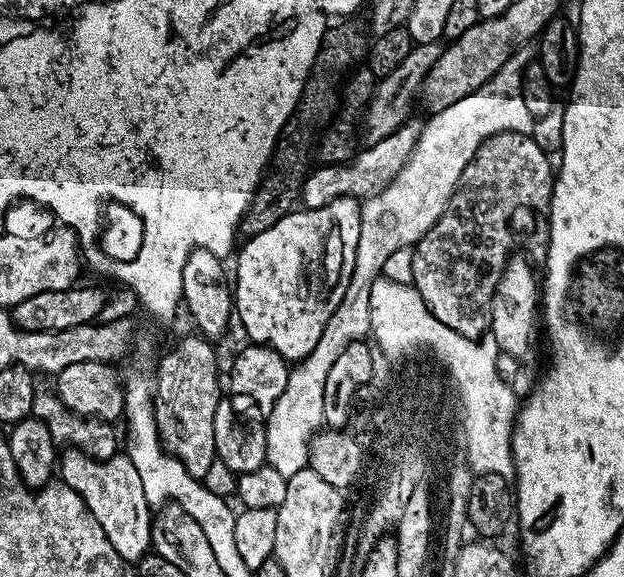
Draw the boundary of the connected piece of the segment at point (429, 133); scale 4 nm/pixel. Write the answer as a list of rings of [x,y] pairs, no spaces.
[[[523,51],[515,53],[503,64],[501,71],[497,71],[497,75],[490,77],[477,91],[426,118],[421,135],[402,171],[384,189],[371,194],[360,204],[361,235],[357,239],[357,255],[349,287],[345,287],[345,295],[337,311],[333,311],[325,323],[314,351],[288,372],[285,391],[266,414],[265,461],[281,476],[289,478],[297,471],[308,468],[311,436],[323,425],[325,375],[329,375],[333,359],[341,355],[350,341],[362,341],[370,334],[369,291],[373,283],[382,274],[393,283],[412,284],[412,246],[421,239],[421,235],[425,235],[425,231],[429,231],[429,227],[433,227],[433,223],[437,223],[437,219],[441,219],[453,191],[459,186],[465,167],[486,137],[498,133],[532,132],[533,118],[525,108],[525,99],[521,99],[523,68],[529,60],[528,54],[525,54]]]

